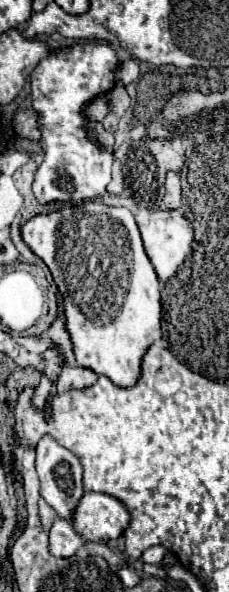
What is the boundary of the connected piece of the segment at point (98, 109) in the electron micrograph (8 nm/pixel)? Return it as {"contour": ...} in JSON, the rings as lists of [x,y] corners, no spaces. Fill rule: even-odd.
{"contour":[[[94,99],[94,101],[90,101],[90,103],[84,105],[84,115],[86,115],[86,119],[102,122],[108,113],[109,105],[106,105],[102,99]]]}

